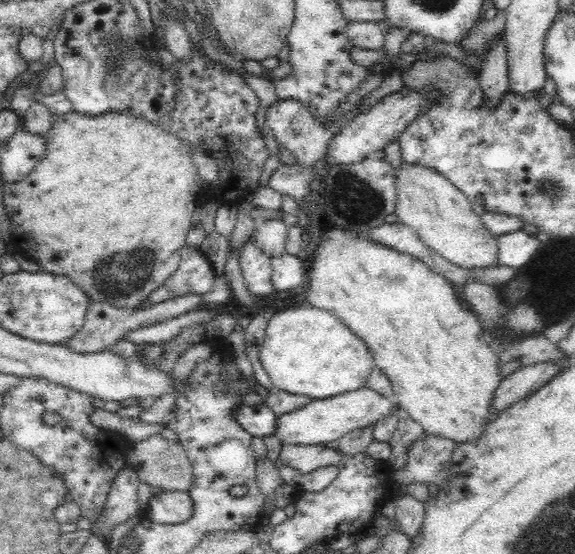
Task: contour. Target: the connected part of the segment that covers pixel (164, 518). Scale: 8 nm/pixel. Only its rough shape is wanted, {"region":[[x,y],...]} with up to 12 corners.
{"region":[[151,495],[142,518],[163,526],[187,522],[191,495]]}

